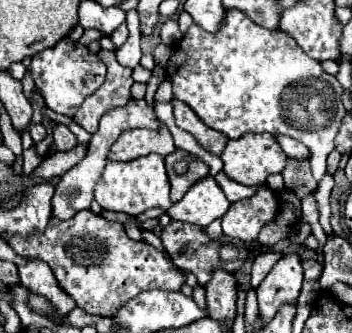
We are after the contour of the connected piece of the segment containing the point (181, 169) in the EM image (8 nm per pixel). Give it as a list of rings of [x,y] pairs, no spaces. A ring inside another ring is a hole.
[[[176,149],[174,153],[170,153],[166,157],[166,171],[168,171],[168,179],[170,179],[170,199],[172,203],[180,201],[186,191],[200,181],[202,177],[208,175],[208,165],[204,161],[200,161],[198,157]]]

